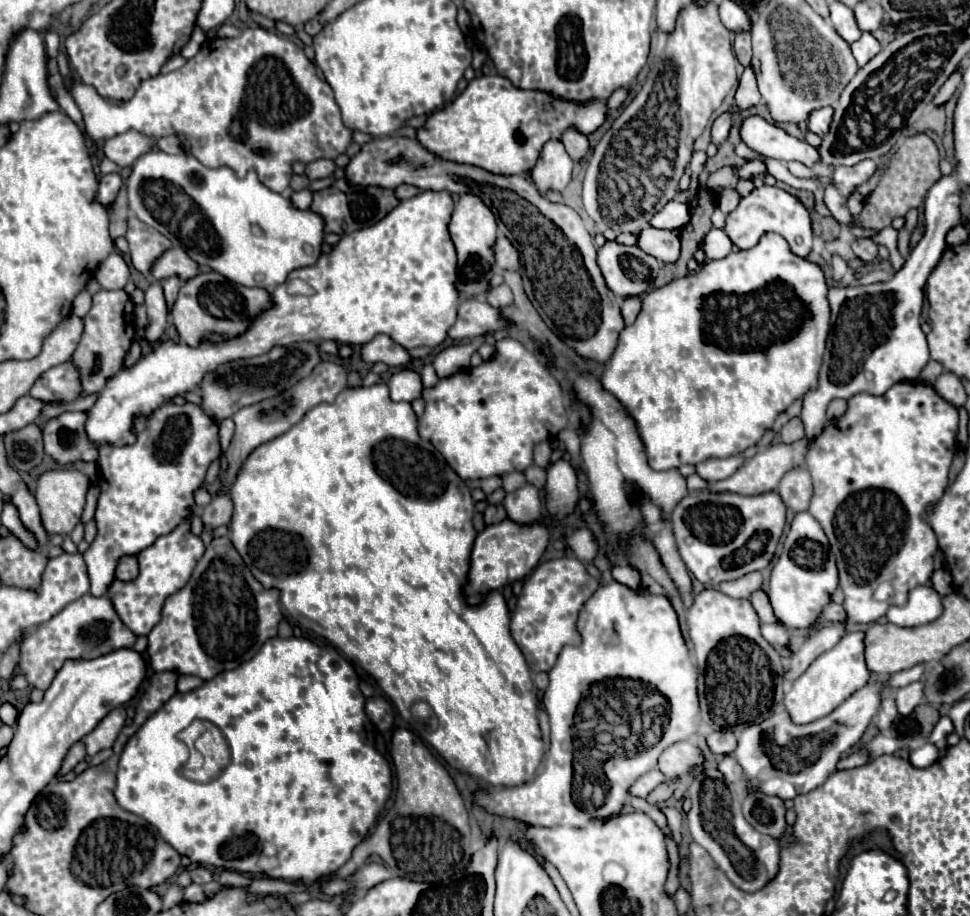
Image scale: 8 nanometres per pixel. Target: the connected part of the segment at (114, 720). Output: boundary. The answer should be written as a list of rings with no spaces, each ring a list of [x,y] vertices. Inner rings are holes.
[[[117,707],[113,709],[87,737],[83,737],[83,743],[87,747],[87,755],[95,755],[99,753],[101,749],[107,749],[107,747],[113,747],[119,731],[123,729],[125,725],[125,709],[123,707]]]

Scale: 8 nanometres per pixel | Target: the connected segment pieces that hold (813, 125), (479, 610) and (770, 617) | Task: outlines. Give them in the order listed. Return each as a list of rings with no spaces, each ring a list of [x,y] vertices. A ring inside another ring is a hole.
[[[823,107],[817,109],[809,115],[809,131],[817,133],[819,137],[823,137],[823,133],[827,133],[827,129],[831,127],[831,117],[833,117],[833,109],[831,107]]]
[[[377,383],[371,387],[347,387],[343,389],[333,403],[323,403],[305,413],[305,417],[293,425],[287,433],[259,445],[259,449],[251,451],[251,457],[243,461],[243,469],[239,469],[235,483],[231,487],[231,499],[235,505],[235,513],[231,517],[231,543],[243,557],[245,565],[251,569],[253,577],[265,589],[279,589],[281,605],[287,609],[295,621],[303,627],[315,631],[317,635],[331,641],[339,651],[345,653],[349,661],[365,669],[371,677],[377,679],[379,687],[387,693],[387,697],[397,707],[399,715],[413,725],[417,735],[423,737],[429,745],[437,749],[437,753],[451,765],[461,771],[467,771],[491,785],[521,785],[533,779],[541,759],[543,759],[543,739],[537,723],[537,697],[533,693],[533,683],[529,675],[529,667],[521,649],[515,645],[509,633],[509,611],[501,597],[501,593],[493,591],[485,597],[485,601],[477,607],[471,607],[463,599],[463,583],[469,571],[469,555],[475,541],[475,529],[471,523],[473,517],[473,501],[469,495],[463,495],[463,481],[453,473],[453,469],[445,463],[445,459],[435,453],[435,447],[423,441],[417,433],[417,419],[409,403],[395,403],[389,397],[389,389],[385,383]],[[417,449],[421,449],[421,461],[417,461]],[[275,531],[285,531],[297,535],[301,541],[275,541]],[[423,701],[429,705],[431,715],[427,721],[419,721],[419,715],[413,707]]]
[[[757,589],[757,591],[751,595],[749,601],[751,601],[751,605],[755,607],[761,623],[775,623],[775,615],[773,615],[771,603],[769,603],[769,599],[767,599],[767,595],[765,595],[763,589]]]

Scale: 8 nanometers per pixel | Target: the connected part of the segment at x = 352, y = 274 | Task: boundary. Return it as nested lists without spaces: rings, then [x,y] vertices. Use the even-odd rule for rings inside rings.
[[[423,191],[407,201],[401,201],[379,223],[367,229],[359,229],[355,233],[343,235],[339,243],[329,253],[323,253],[315,265],[295,269],[289,275],[289,279],[299,277],[307,281],[317,291],[315,295],[277,295],[277,289],[275,289],[275,293],[271,295],[275,307],[259,315],[241,337],[235,337],[225,343],[217,343],[217,345],[201,343],[199,347],[189,347],[185,343],[173,343],[173,341],[157,343],[131,369],[121,369],[103,387],[101,397],[89,409],[89,421],[85,425],[89,441],[93,445],[133,443],[135,437],[131,433],[131,421],[135,415],[139,413],[147,415],[159,405],[167,403],[171,397],[183,395],[185,391],[195,391],[203,375],[209,371],[215,371],[217,365],[221,363],[255,357],[255,355],[267,353],[271,347],[277,347],[277,345],[291,345],[299,341],[321,343],[325,339],[347,343],[347,345],[349,343],[365,345],[377,333],[385,333],[405,349],[413,349],[421,345],[437,347],[447,337],[449,327],[455,323],[457,303],[459,303],[459,293],[455,289],[457,255],[447,231],[451,213],[453,213],[453,199],[449,193]]]

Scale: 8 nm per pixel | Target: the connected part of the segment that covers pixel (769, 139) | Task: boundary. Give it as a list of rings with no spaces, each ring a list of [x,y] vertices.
[[[753,115],[743,121],[741,139],[757,153],[771,159],[801,161],[807,167],[819,165],[819,151],[805,141],[787,135],[781,127]]]

